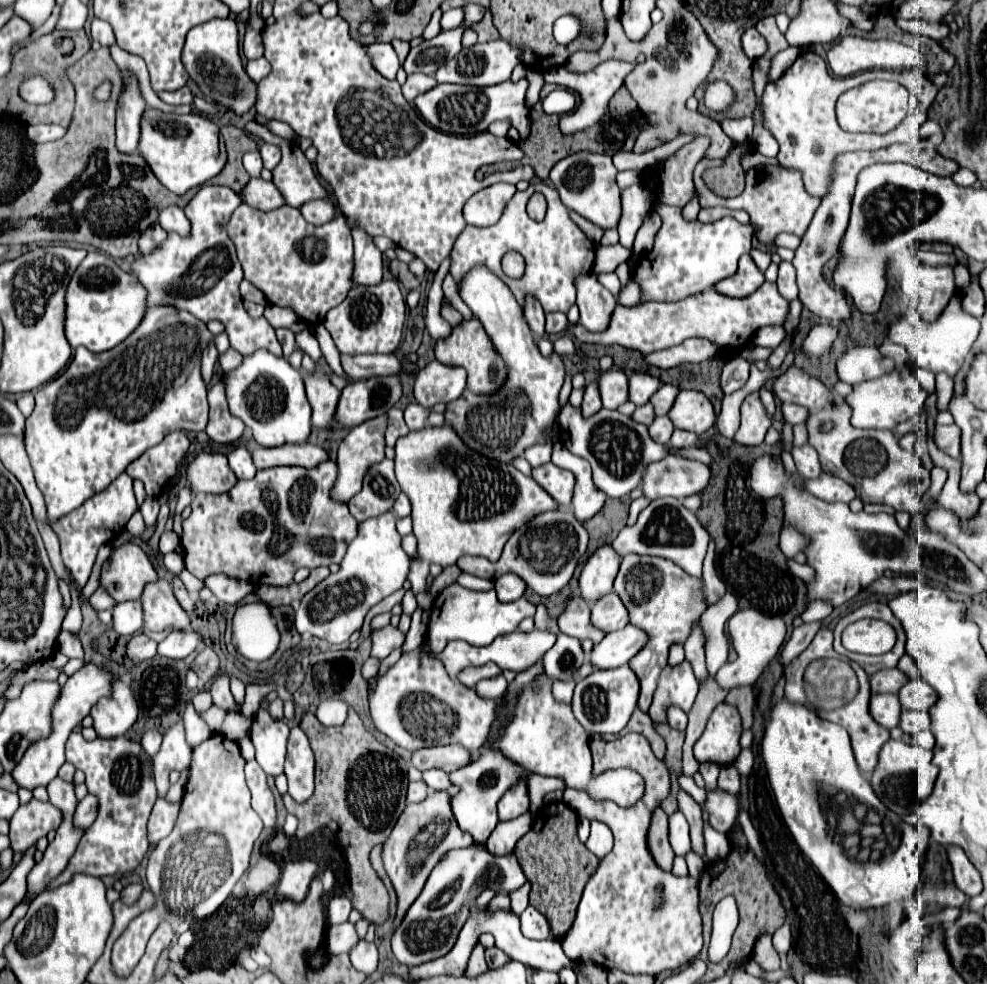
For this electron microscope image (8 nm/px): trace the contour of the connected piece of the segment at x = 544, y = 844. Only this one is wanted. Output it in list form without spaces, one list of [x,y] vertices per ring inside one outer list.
[[[561,801],[543,805],[533,817],[531,831],[519,839],[515,855],[519,857],[519,863],[533,885],[531,905],[547,915],[553,935],[563,935],[575,921],[579,895],[583,893],[587,879],[601,863],[601,859],[591,855],[577,837],[577,813]]]

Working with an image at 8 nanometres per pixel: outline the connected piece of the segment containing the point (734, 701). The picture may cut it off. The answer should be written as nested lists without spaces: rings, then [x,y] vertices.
[[[753,685],[731,689],[725,701],[731,703],[731,705],[735,705],[739,709],[741,719],[743,719],[743,729],[751,729],[751,725],[753,725],[753,709],[755,709]]]

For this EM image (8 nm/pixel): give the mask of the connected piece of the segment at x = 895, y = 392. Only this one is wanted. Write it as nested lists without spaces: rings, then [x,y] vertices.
[[[895,369],[889,375],[883,375],[879,379],[863,381],[853,387],[853,393],[847,397],[847,403],[853,409],[851,425],[861,429],[895,429],[901,421],[907,421],[915,415],[919,415],[925,407],[927,391],[919,385],[917,377],[911,369]]]

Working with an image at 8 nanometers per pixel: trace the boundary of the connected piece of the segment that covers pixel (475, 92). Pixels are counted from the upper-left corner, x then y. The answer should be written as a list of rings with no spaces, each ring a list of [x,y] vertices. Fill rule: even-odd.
[[[519,79],[517,83],[503,81],[499,85],[491,87],[471,87],[471,85],[437,85],[431,91],[419,95],[415,99],[415,105],[423,119],[451,135],[475,135],[485,131],[493,121],[497,119],[511,119],[513,127],[519,129],[521,137],[525,139],[529,135],[529,109],[525,107],[525,91],[527,91],[527,79]]]

